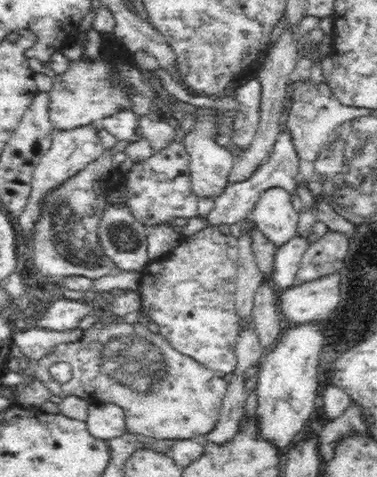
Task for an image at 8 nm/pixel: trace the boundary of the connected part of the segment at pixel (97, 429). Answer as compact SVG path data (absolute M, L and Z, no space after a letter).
M92 403L85 421L93 438L108 441L127 434L124 411L115 404Z

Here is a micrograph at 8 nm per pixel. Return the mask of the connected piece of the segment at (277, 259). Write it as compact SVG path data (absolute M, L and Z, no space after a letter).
M296 235L286 244L277 247L274 256L274 268L267 279L275 289L286 290L296 286L296 273L308 246L310 246L310 242L306 237Z

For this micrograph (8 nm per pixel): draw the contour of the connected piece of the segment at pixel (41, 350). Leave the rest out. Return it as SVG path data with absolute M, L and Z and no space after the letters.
M36 327L14 333L12 341L20 348L23 366L26 366L29 362L40 362L48 354L54 353L56 346L63 344L60 336L60 333L56 333L56 331Z

